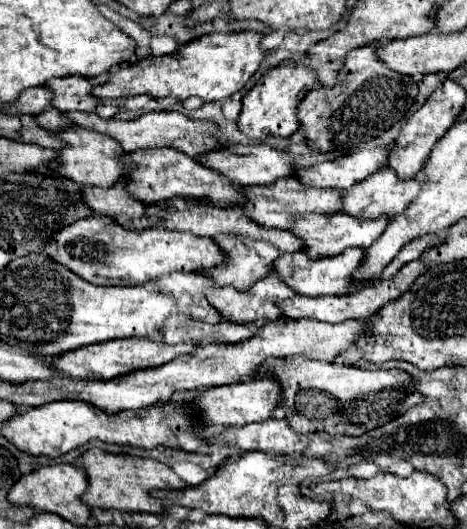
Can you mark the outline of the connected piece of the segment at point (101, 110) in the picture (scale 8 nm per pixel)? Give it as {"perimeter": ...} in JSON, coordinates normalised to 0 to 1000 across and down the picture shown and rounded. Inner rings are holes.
{"perimeter":[[[141,144],[141,147],[111,147],[94,159],[107,174],[116,174],[111,200],[133,212],[167,208],[167,212],[197,212],[214,223],[240,223],[248,216],[253,189],[214,193],[193,178],[197,159],[176,144]]]}

